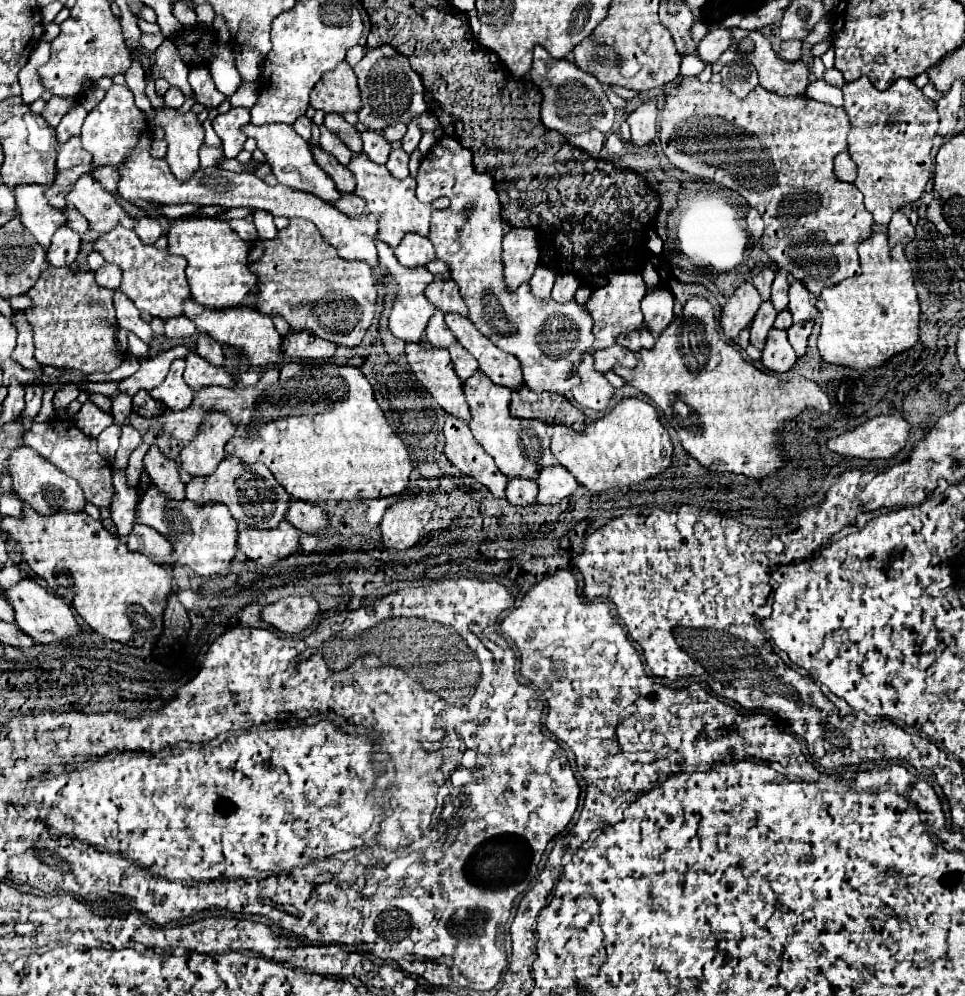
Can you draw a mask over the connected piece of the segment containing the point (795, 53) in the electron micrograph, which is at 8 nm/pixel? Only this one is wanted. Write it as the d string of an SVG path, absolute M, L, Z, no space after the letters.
M782 41L778 55L786 61L796 61L802 57L802 43L800 41Z

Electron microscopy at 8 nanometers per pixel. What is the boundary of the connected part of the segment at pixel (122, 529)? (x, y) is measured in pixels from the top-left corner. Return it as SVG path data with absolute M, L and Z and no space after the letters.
M112 469L114 499L110 505L112 521L116 523L116 535L126 537L134 525L134 507L138 501L138 489L126 485L126 469Z

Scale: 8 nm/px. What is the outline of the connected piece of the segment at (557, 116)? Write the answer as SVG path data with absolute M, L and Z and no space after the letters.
M536 45L534 47L534 63L530 69L530 79L540 87L542 93L542 123L548 129L558 133L584 133L590 129L600 129L608 133L614 125L614 107L604 95L604 89L594 75L578 69L578 65L570 63L568 59L554 59L550 53Z

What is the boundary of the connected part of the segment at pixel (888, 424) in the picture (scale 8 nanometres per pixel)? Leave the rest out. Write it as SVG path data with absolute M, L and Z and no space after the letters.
M872 417L852 431L826 441L826 447L844 457L860 459L890 459L896 455L908 437L910 425L900 417Z

